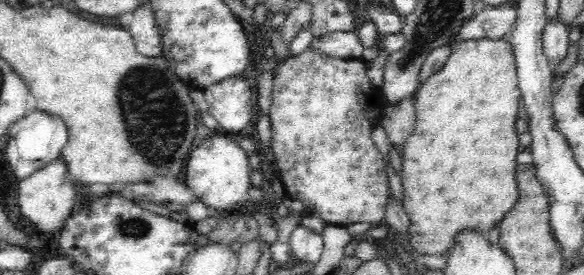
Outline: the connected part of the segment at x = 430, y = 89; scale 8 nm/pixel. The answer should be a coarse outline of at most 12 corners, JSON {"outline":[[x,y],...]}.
{"outline":[[454,45],[401,150],[410,244],[519,197],[513,48]]}

